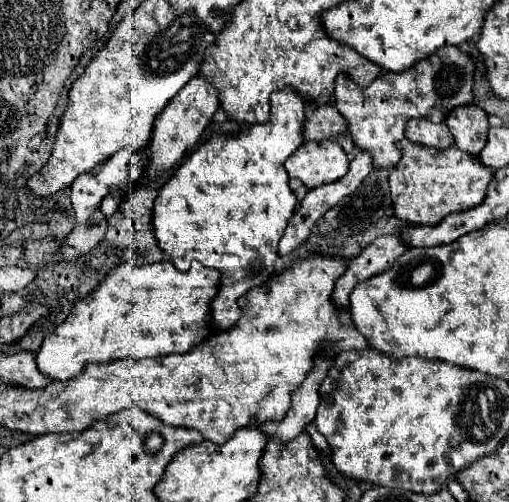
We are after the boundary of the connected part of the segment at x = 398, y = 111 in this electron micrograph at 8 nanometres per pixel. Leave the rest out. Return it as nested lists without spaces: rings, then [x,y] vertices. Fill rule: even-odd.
[[[442,47],[442,61],[438,55],[430,55],[418,65],[402,73],[386,73],[378,77],[366,89],[358,89],[348,77],[336,77],[334,87],[334,107],[348,123],[350,137],[360,151],[368,151],[374,161],[374,169],[388,169],[400,161],[400,149],[396,143],[404,137],[404,125],[408,119],[430,119],[442,123],[446,115],[460,107],[472,103],[472,83],[474,83],[474,63],[458,47]]]

